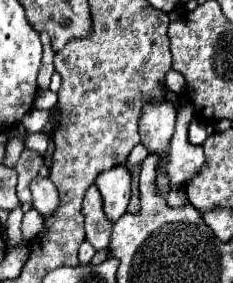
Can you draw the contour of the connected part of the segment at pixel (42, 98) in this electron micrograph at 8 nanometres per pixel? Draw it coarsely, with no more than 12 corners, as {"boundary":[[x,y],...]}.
{"boundary":[[39,91],[33,106],[52,110],[57,102],[57,93]]}

